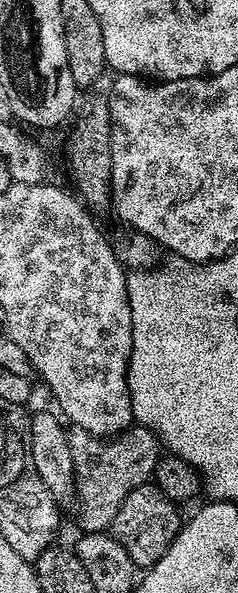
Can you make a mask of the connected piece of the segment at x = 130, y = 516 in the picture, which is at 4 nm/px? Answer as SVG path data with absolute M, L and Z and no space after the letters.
M152 483L135 487L135 491L131 491L124 499L119 513L114 517L111 532L116 541L123 543L123 551L131 555L137 567L154 565L167 551L167 547L171 547L183 524L183 516L177 509L180 509L178 502L167 499L167 495L163 495L163 491L159 491L159 487Z

